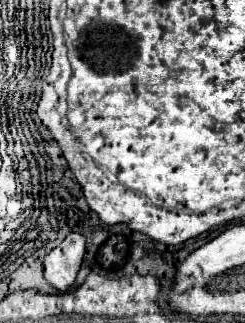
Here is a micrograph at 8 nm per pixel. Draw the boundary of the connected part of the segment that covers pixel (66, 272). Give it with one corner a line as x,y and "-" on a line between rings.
78,232
68,234
50,254
44,258
44,278
58,292
66,292
80,270
84,258
86,238

